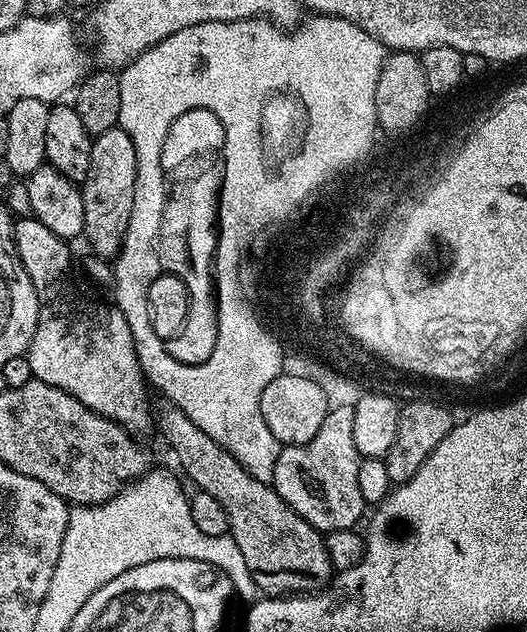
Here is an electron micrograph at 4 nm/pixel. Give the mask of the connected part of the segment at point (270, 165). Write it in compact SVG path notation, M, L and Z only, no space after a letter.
M311 16L290 32L280 30L266 18L246 18L236 22L206 22L185 28L161 40L161 44L141 52L141 56L122 67L119 74L121 116L118 126L126 132L129 140L133 140L133 148L137 152L137 184L133 192L129 228L113 262L114 305L119 307L125 320L129 320L135 351L148 383L154 389L156 386L163 390L162 397L166 401L177 404L177 408L181 408L185 416L189 416L189 420L205 432L205 436L213 436L221 448L228 450L254 478L262 482L271 482L281 444L273 432L269 432L261 416L261 392L265 392L265 384L269 384L269 380L284 373L285 362L280 360L275 342L260 329L257 314L247 314L247 310L239 306L239 298L235 298L235 290L231 290L231 282L227 282L227 278L223 278L223 298L216 298L218 349L214 349L214 355L197 367L175 365L171 358L166 358L164 339L154 331L147 299L150 286L161 274L152 248L156 223L159 223L161 214L161 200L167 198L167 194L161 192L159 162L163 156L169 156L167 141L171 138L175 121L194 110L208 110L219 121L218 129L223 134L229 130L247 130L247 138L251 138L243 154L223 150L217 155L217 161L225 164L225 172L231 170L231 166L239 170L239 174L231 170L231 178L235 178L239 186L243 186L243 182L251 186L251 190L247 190L247 222L251 222L251 226L259 226L259 218L251 218L251 214L259 214L259 210L251 210L255 202L267 202L267 210L275 206L275 214L287 214L287 210L291 210L291 206L295 206L295 202L307 195L312 187L318 186L328 175L335 173L339 167L347 166L347 162L355 161L367 150L371 127L377 124L375 93L384 57L385 48L378 40L344 18Z

